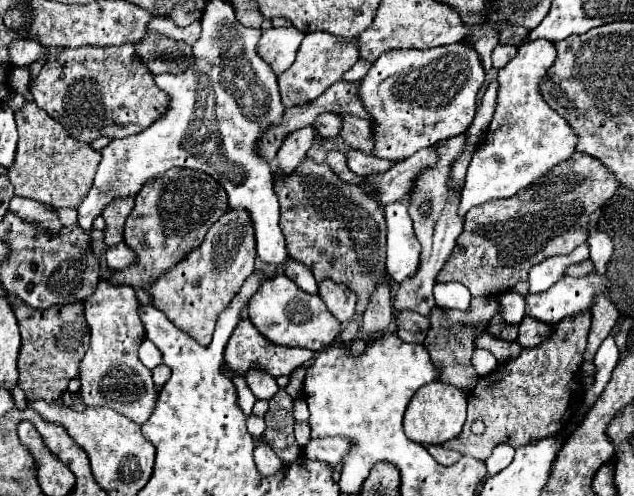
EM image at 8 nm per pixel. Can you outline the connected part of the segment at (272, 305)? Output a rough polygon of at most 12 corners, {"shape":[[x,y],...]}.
{"shape":[[276,273],[248,303],[266,339],[314,353],[342,331],[320,295]]}

